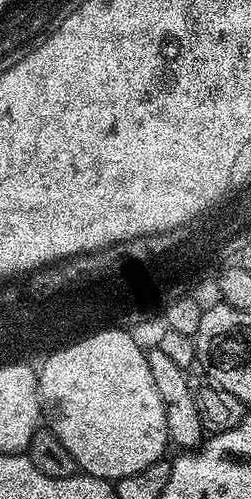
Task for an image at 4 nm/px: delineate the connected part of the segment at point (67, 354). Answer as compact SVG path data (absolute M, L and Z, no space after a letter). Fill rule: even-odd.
M111 327L101 329L94 333L92 337L84 337L83 340L76 344L65 345L63 350L55 350L46 358L43 369L38 369L39 378L39 399L42 407L45 409L45 420L49 423L49 430L61 442L61 446L65 446L65 450L69 450L69 454L73 454L75 463L80 473L88 476L96 476L102 480L110 480L112 482L125 478L129 474L137 474L137 470L145 470L145 466L153 466L153 462L164 459L166 448L169 448L169 437L167 434L167 423L165 422L165 406L161 402L161 394L157 394L157 386L153 383L153 373L149 370L149 362L147 361L147 352L139 349L139 344L130 336L131 332L124 330L122 327Z

